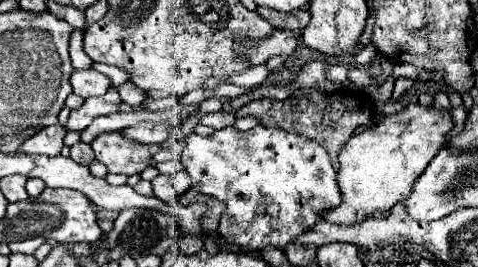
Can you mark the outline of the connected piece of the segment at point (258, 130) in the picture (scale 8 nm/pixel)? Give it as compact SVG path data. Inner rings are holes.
M230 125L210 137L190 135L182 165L192 177L192 189L226 203L218 225L224 241L248 251L260 251L268 245L284 249L320 221L324 211L342 201L336 171L324 147L278 127L258 125L250 131L238 131Z

